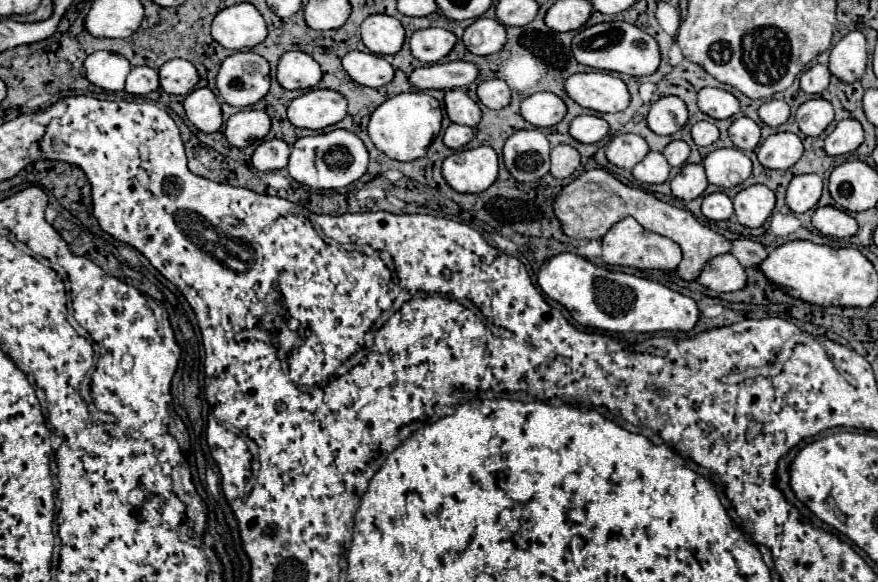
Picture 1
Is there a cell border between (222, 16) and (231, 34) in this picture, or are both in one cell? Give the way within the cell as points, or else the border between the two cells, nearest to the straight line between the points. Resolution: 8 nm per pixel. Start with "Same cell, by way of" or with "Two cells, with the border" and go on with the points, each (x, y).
Same cell, by way of (229, 25)

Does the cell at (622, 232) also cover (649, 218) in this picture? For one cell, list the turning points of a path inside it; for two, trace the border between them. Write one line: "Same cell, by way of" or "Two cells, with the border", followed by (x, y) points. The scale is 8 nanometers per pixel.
Two cells, with the border (601, 239), (622, 218), (632, 216), (644, 228), (656, 232), (656, 234), (667, 236), (670, 240), (674, 240), (682, 249), (683, 258), (676, 271)

